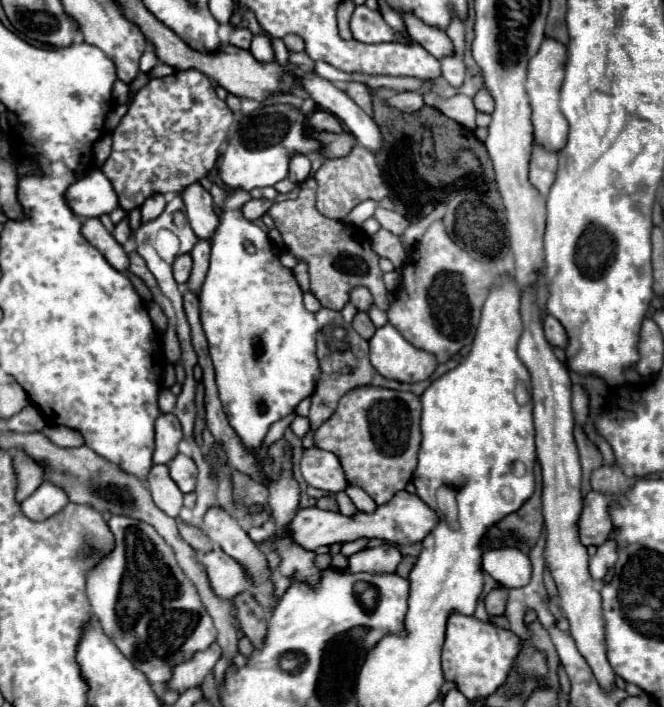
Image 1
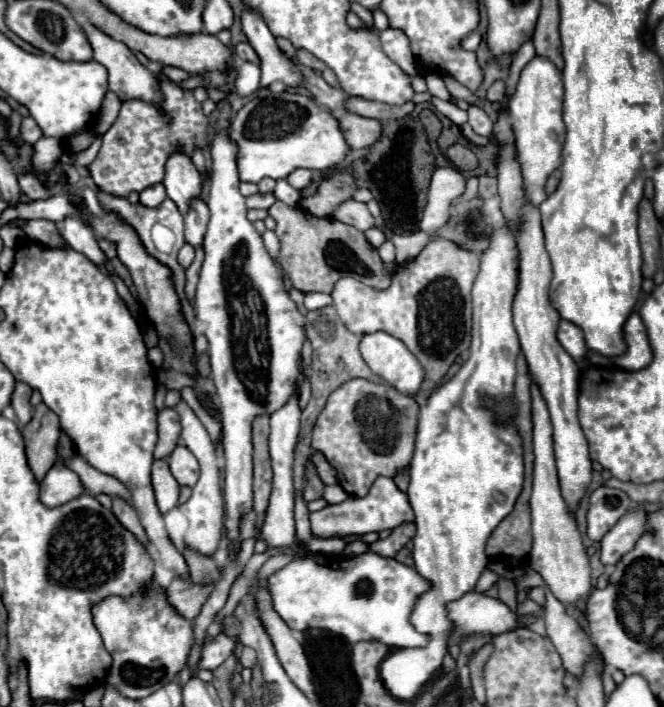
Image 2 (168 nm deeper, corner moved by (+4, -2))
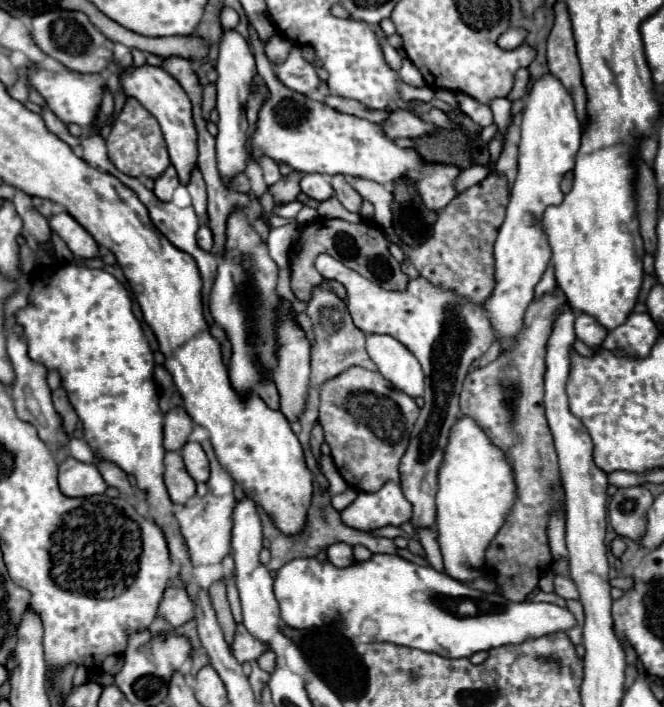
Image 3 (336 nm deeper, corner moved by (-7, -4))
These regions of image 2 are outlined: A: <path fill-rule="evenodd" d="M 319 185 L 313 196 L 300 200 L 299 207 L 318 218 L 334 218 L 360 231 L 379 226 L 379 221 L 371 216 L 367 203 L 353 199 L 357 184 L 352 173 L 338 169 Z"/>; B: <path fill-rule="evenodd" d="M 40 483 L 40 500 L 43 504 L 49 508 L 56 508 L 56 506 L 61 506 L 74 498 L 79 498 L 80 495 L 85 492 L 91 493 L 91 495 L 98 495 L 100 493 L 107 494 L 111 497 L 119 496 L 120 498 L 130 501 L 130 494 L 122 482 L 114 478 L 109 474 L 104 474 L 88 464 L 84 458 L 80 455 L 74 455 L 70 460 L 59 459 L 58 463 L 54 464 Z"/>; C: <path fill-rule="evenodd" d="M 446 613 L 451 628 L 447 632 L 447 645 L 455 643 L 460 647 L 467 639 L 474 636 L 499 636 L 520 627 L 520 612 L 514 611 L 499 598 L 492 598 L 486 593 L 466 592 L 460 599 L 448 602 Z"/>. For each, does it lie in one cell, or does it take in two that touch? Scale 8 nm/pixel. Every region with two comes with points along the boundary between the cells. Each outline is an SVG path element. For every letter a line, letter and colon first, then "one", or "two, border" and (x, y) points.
A: two, border (352, 198), (344, 199), (331, 212), (331, 217)
B: two, border (58, 462), (63, 462), (77, 475), (86, 491)
C: one

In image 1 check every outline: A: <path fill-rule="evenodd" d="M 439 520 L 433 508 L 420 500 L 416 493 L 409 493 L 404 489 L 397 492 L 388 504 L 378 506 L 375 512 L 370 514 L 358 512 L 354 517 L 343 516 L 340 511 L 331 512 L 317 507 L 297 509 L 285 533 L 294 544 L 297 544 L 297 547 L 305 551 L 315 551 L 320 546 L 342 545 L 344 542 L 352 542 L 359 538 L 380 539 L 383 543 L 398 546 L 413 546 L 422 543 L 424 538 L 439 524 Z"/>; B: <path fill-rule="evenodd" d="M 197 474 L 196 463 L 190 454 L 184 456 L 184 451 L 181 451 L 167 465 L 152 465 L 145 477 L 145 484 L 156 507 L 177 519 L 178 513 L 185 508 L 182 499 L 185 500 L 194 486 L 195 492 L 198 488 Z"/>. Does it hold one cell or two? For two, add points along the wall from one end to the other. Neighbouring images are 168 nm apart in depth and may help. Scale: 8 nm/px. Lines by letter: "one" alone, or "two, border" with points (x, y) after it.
A: one
B: two, border (167, 465), (169, 476), (184, 497)

